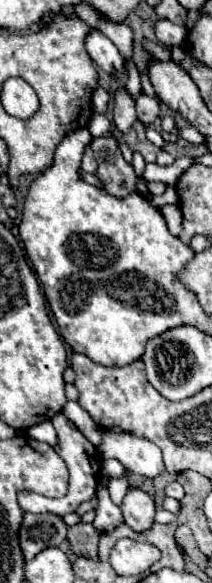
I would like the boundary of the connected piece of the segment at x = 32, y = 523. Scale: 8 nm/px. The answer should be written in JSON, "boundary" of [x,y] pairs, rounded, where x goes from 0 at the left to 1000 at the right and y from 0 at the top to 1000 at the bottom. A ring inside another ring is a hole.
{"boundary":[[[118,880],[90,904],[90,938],[108,959],[146,962],[175,949],[231,938],[278,938],[316,925],[316,901],[278,883]]]}

